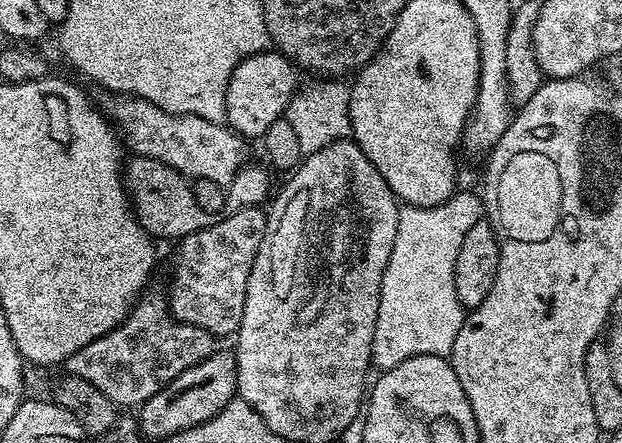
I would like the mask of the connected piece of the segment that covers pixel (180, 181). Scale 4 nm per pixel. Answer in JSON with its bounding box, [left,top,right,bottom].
[123,154,211,241]

